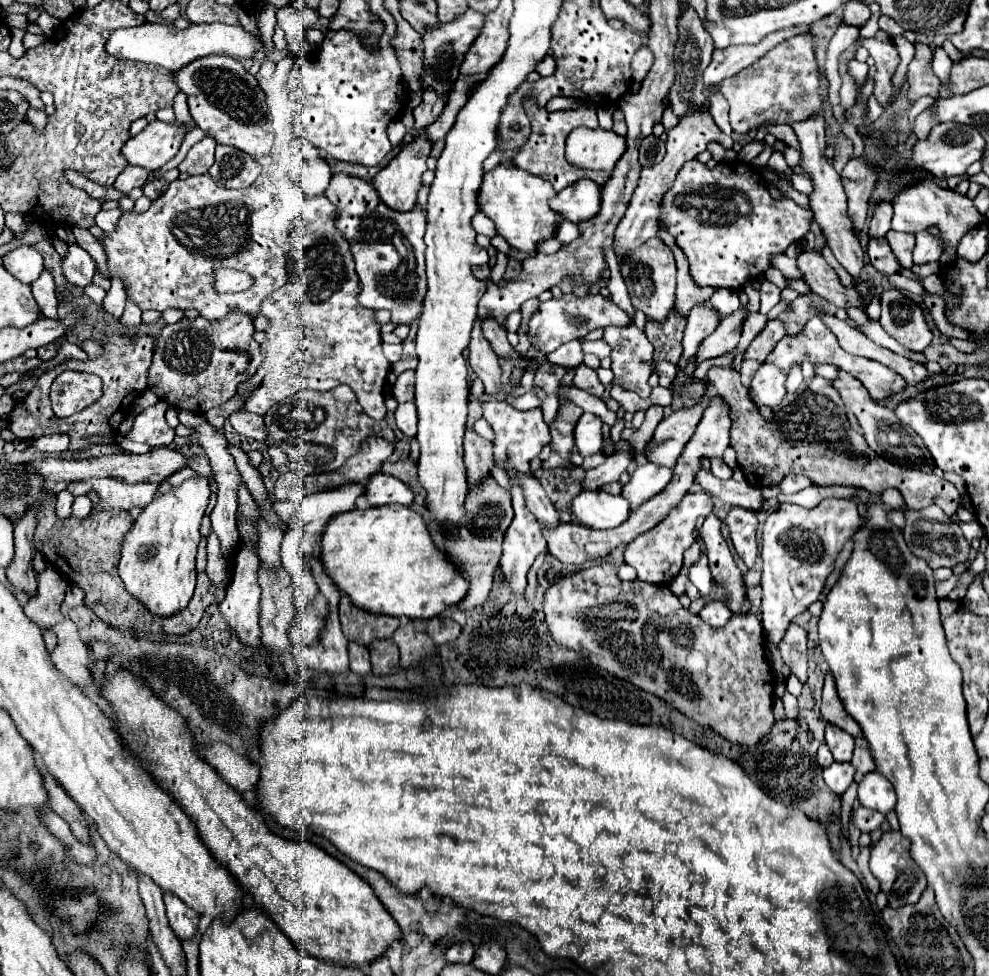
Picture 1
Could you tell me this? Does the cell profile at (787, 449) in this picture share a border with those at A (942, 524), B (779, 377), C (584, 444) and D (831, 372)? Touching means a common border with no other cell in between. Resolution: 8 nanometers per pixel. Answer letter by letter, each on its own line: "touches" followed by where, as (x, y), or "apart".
A: touches (929, 506)
B: touches (753, 398)
C: apart
D: touches (825, 378)

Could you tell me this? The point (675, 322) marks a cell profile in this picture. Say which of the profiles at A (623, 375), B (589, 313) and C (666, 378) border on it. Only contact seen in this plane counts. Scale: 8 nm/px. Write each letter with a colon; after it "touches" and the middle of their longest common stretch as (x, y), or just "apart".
A: touches (653, 348)
B: apart
C: touches (665, 360)

